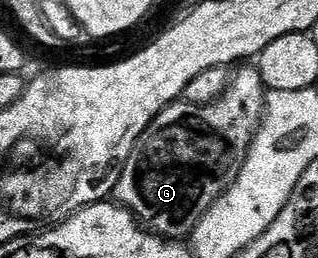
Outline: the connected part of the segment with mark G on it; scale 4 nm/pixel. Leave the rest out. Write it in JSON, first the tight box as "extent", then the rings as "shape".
{"extent":[114,65,266,240],"shape":[[[244,65],[240,69],[237,75],[233,74],[229,78],[227,89],[212,103],[194,105],[183,101],[174,102],[162,109],[162,113],[150,121],[142,137],[138,137],[122,169],[122,177],[114,195],[120,206],[127,207],[152,234],[161,235],[163,239],[187,240],[194,233],[198,221],[202,221],[204,214],[228,192],[238,177],[248,156],[252,136],[260,126],[266,94],[264,82],[255,66]]]}

